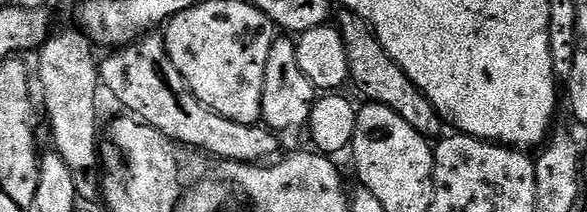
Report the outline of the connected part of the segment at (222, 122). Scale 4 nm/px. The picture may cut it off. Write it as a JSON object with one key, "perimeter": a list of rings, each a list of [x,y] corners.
{"perimeter":[[[144,35],[131,45],[125,45],[122,49],[116,49],[110,55],[104,56],[101,61],[101,85],[107,89],[124,105],[128,114],[134,115],[145,125],[152,125],[161,135],[168,137],[170,141],[178,141],[179,144],[190,147],[195,151],[202,151],[212,158],[221,161],[241,161],[244,163],[263,163],[274,158],[279,145],[275,142],[276,134],[262,124],[246,125],[237,123],[233,119],[225,119],[221,114],[214,113],[209,106],[201,103],[197,95],[189,87],[189,83],[173,67],[173,63],[167,54],[167,43],[162,36]]]}

